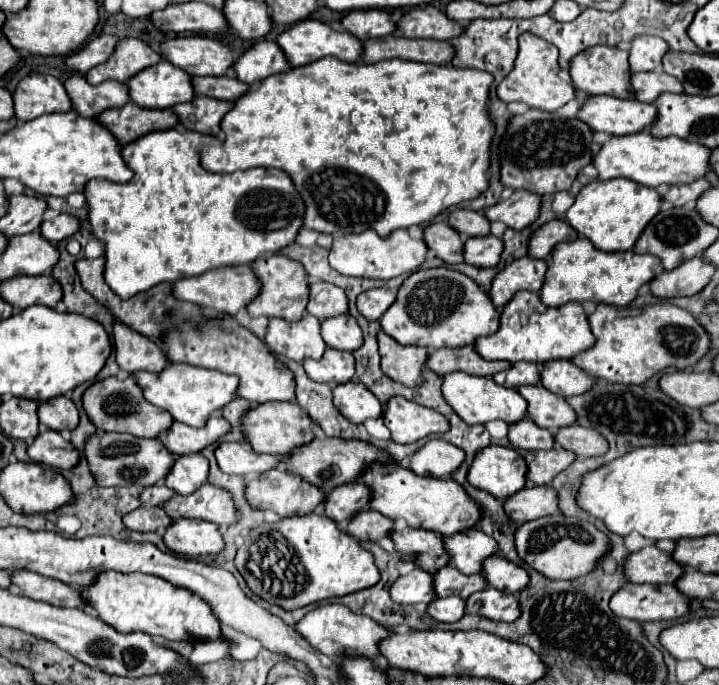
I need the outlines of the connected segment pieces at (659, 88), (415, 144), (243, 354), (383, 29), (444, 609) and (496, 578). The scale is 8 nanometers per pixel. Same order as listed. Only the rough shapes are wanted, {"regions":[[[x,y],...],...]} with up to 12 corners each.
{"regions":[[[663,70],[637,72],[631,84],[639,102],[663,92],[683,94],[683,84]],[[333,56],[261,80],[209,172],[323,234],[489,188],[493,76]],[[233,322],[183,324],[171,362],[239,376],[253,404],[295,400],[293,372]],[[387,10],[349,12],[343,22],[359,40],[397,30]],[[437,598],[427,612],[437,622],[465,616],[463,598]],[[501,556],[483,564],[489,586],[519,596],[529,572]]]}

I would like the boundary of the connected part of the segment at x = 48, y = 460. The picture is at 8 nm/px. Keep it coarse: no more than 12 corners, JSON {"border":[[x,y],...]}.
{"border":[[55,430],[29,444],[33,462],[57,470],[79,464],[75,446]]}

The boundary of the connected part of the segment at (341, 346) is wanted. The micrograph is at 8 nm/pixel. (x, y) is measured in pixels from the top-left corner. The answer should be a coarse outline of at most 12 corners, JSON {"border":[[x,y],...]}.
{"border":[[353,316],[321,322],[329,348],[355,352],[363,332]]}

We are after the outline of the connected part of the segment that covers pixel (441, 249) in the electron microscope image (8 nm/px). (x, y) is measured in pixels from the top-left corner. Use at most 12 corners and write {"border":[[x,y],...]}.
{"border":[[445,222],[429,224],[423,240],[447,264],[463,262],[461,234]]}

